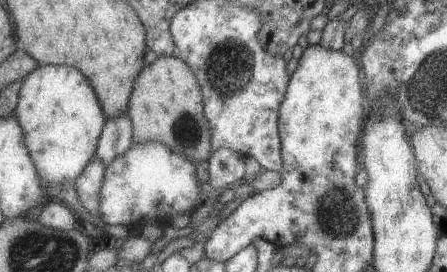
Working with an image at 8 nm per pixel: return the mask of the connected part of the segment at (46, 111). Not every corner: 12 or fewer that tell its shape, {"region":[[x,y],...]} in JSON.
{"region":[[42,65],[16,115],[42,181],[80,180],[108,122],[80,69]]}

